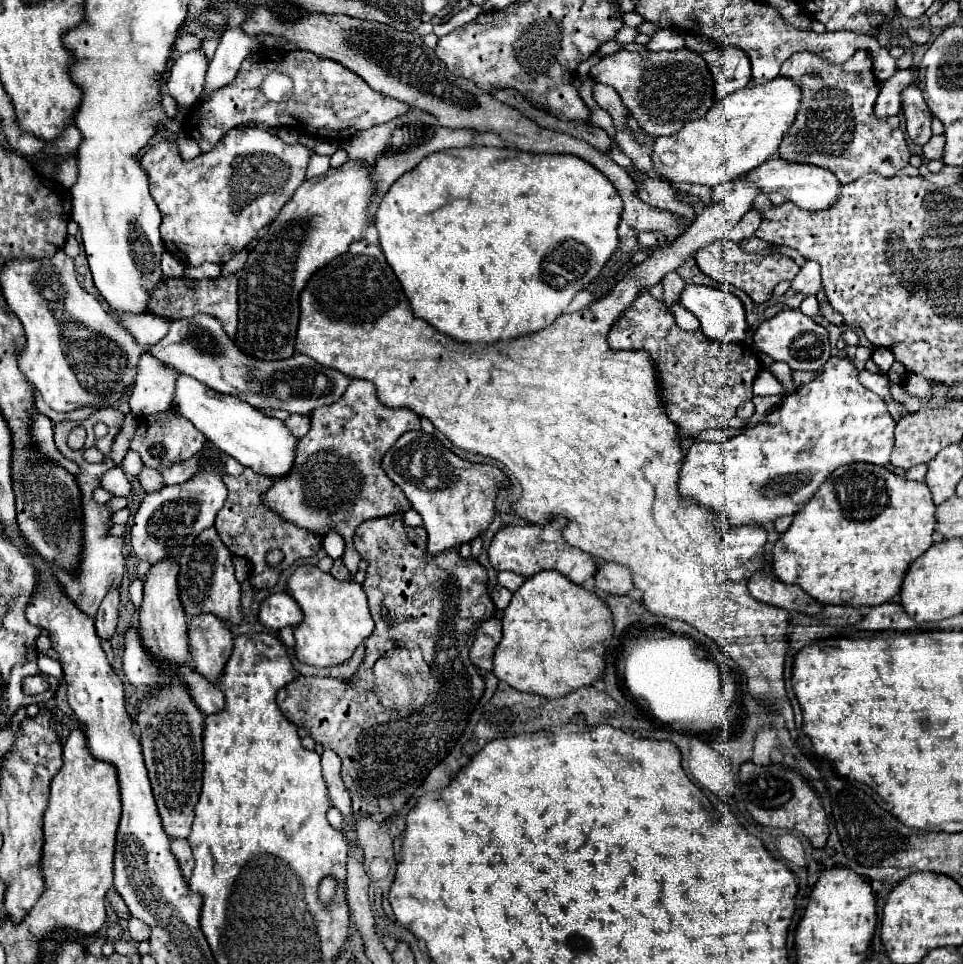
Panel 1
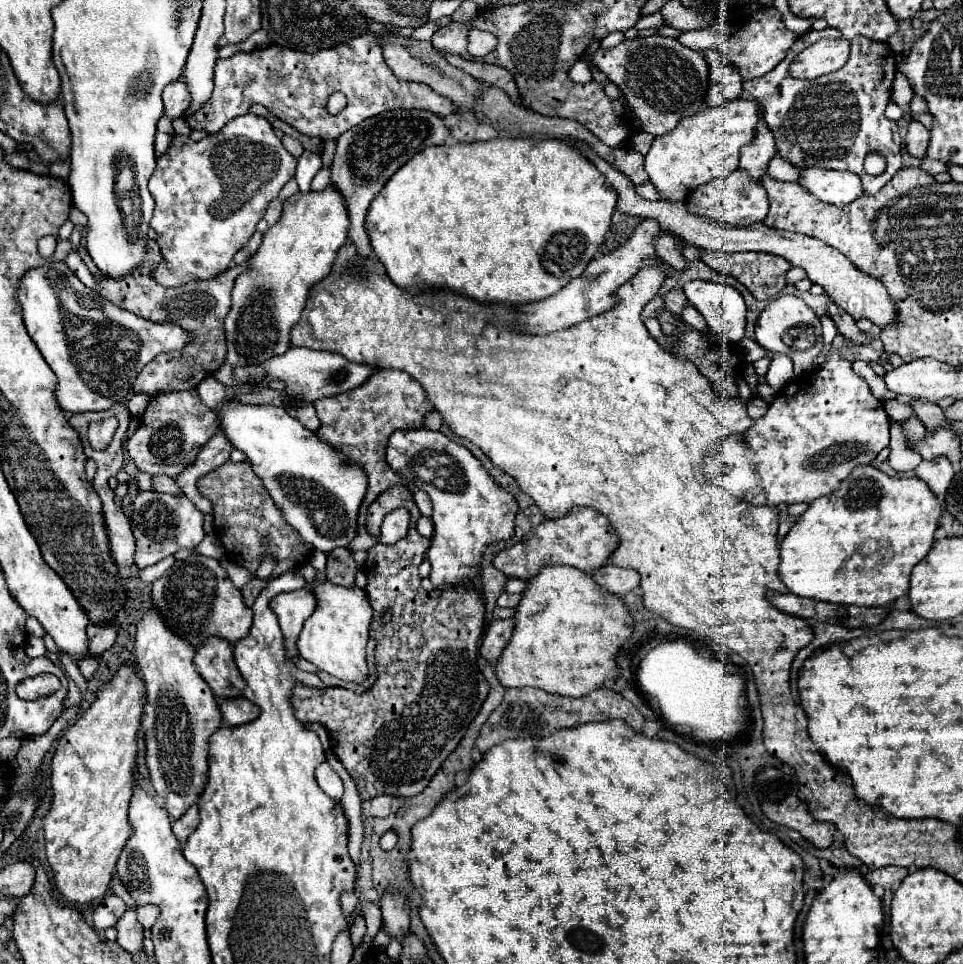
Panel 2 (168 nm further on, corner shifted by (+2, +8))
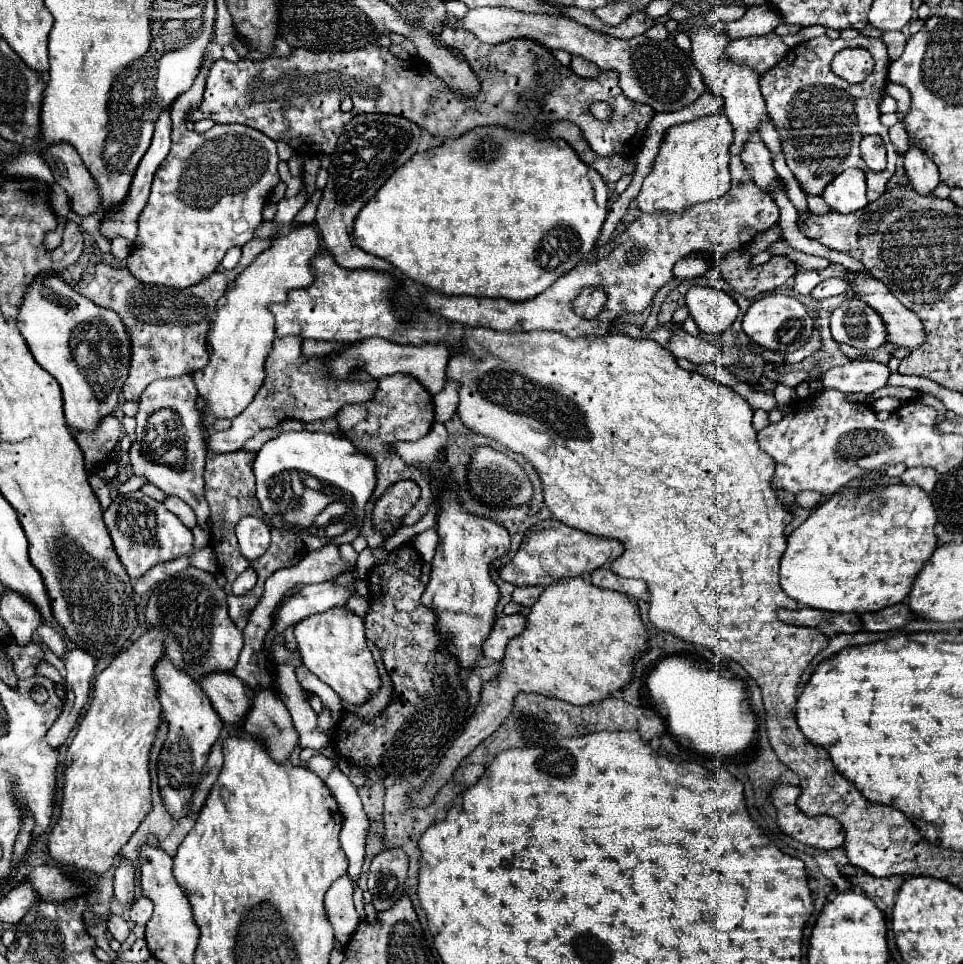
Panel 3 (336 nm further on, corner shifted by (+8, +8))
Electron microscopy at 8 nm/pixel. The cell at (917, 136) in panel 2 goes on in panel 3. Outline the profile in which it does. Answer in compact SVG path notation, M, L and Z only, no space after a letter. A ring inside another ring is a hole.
M910 147L904 155L904 169L910 179L910 187L920 195L930 195L940 183L936 165L932 165L932 161L918 147Z

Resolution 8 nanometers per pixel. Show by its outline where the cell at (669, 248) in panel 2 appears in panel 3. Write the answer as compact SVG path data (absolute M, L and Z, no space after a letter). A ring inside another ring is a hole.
M702 255L682 257L674 265L674 277L700 277L708 271L708 261Z

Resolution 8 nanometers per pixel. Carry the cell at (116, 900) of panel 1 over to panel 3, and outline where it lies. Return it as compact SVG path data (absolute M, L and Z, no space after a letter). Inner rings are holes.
M110 915L110 917L108 917L108 931L112 933L112 937L114 937L116 941L124 943L126 937L128 937L128 933L130 933L130 927L128 927L128 923L126 923L122 917Z

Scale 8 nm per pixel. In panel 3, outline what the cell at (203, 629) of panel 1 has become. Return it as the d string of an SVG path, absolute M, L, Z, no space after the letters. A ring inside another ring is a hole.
M212 673L200 681L200 687L210 697L214 711L220 715L224 725L234 729L240 725L240 717L244 717L252 707L256 695L232 673Z

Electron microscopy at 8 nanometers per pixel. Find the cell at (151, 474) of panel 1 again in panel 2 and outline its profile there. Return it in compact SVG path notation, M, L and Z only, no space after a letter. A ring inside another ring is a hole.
M152 477L152 483L154 483L154 489L160 491L160 493L172 493L172 495L182 495L180 487L176 485L176 481L172 477Z

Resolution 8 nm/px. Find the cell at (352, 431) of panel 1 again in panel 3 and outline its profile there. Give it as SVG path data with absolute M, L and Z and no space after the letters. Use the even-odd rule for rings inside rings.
M390 375L390 377L380 377L378 379L378 389L372 401L366 403L354 403L354 405L346 405L336 413L336 421L340 423L340 429L344 431L344 435L362 451L368 453L376 459L376 473L378 473L378 485L376 485L376 493L372 493L372 499L366 507L366 521L362 527L362 535L368 539L368 547L374 551L374 559L376 565L384 565L384 561L388 561L388 551L384 551L384 543L386 537L380 531L374 531L374 525L370 523L370 513L374 503L382 497L382 493L386 491L386 487L402 481L402 479L410 479L414 481L421 489L420 501L404 515L402 525L414 525L424 513L426 507L430 503L430 473L422 467L422 465L408 465L404 463L394 451L392 445L396 441L418 441L424 435L428 435L428 431L432 429L434 423L434 403L432 403L432 395L410 375Z

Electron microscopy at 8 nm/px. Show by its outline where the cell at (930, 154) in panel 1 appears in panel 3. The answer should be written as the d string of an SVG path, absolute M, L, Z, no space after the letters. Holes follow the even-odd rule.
M890 83L888 85L888 89L886 89L886 93L888 95L892 95L894 99L896 99L896 103L898 103L898 115L906 115L906 111L908 111L908 107L910 107L910 93L908 93L908 89L906 87L902 87L902 85L896 85L896 83Z

